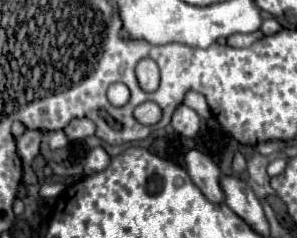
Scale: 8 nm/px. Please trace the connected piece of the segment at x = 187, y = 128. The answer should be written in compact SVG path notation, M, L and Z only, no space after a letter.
M181 104L181 106L175 110L173 118L171 118L171 126L173 126L181 136L193 138L193 136L199 132L199 128L201 128L201 116L199 116L193 108Z

